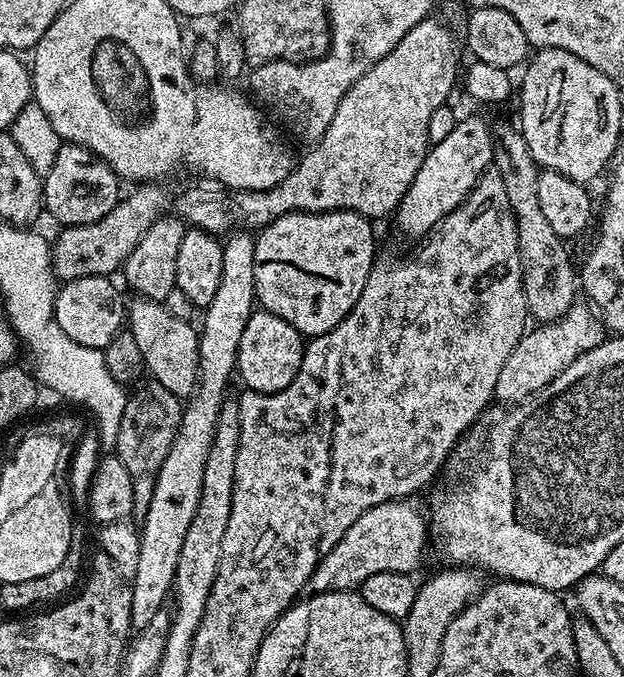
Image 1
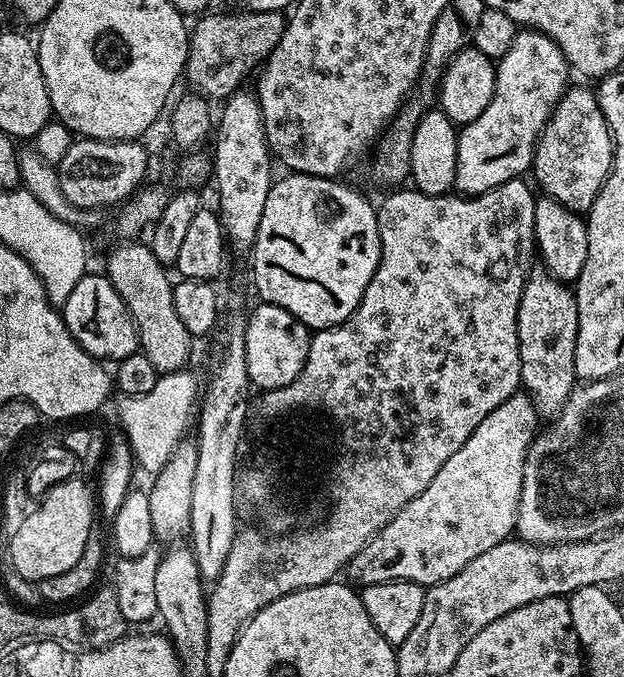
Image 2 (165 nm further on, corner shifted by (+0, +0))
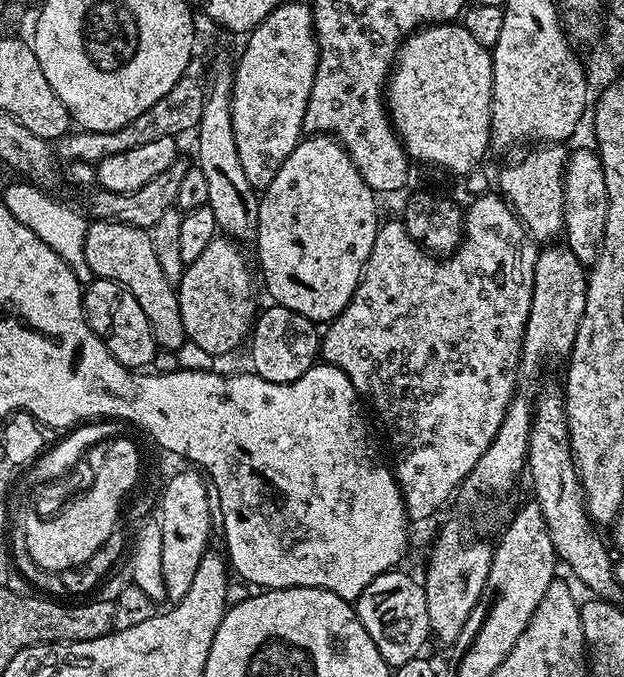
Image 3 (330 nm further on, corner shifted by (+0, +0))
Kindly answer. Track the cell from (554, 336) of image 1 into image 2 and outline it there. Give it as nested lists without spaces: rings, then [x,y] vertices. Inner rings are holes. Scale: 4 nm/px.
[[[516,391],[498,410],[491,412],[482,422],[478,422],[474,434],[462,442],[458,454],[453,454],[434,474],[434,482],[418,494],[362,550],[358,550],[346,569],[346,576],[353,585],[363,586],[390,582],[391,580],[409,580],[415,584],[431,586],[446,578],[454,578],[478,554],[486,554],[490,546],[498,546],[503,540],[509,539],[516,530],[516,515],[518,502],[522,498],[522,474],[528,457],[528,447],[537,435],[536,420],[538,413],[532,400],[523,392]]]

